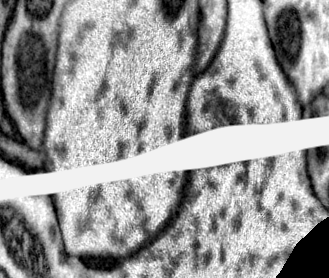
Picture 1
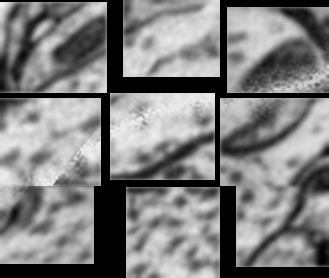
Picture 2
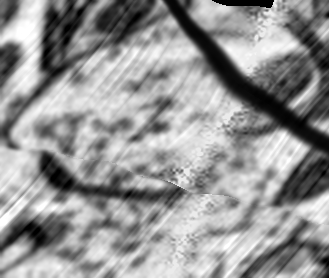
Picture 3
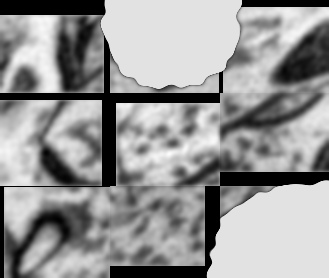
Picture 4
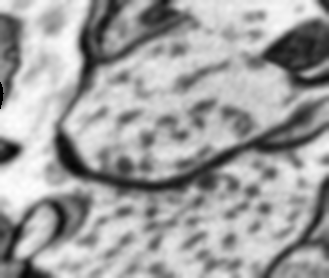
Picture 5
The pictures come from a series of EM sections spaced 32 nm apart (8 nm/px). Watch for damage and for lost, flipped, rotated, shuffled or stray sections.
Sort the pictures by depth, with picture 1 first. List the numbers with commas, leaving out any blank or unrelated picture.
1, 3, 4, 2, 5

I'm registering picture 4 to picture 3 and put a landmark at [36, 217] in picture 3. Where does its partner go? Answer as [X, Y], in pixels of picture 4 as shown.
[57, 208]

